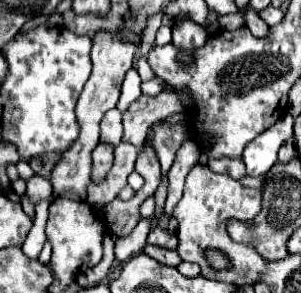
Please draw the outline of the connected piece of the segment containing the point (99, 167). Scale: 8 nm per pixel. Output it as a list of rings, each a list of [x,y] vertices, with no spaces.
[[[102,143],[92,151],[92,163],[94,163],[92,181],[94,181],[94,183],[100,183],[102,179],[106,179],[110,167],[112,167],[112,159],[114,159],[112,151],[114,151],[112,147],[102,145]]]

